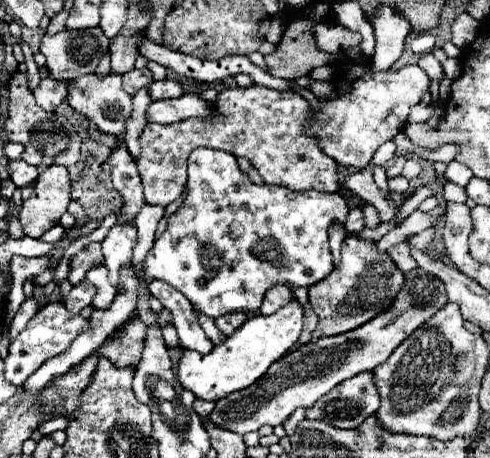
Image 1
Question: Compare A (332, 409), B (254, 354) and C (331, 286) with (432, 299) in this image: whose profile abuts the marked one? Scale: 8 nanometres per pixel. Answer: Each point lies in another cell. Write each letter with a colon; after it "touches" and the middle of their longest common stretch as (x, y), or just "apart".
A: touches (337, 385)
B: touches (268, 369)
C: touches (367, 321)

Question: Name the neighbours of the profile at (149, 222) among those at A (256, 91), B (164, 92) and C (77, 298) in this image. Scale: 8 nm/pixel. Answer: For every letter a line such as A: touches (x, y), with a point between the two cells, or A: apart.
A: touches (154, 203)
B: apart
C: apart

